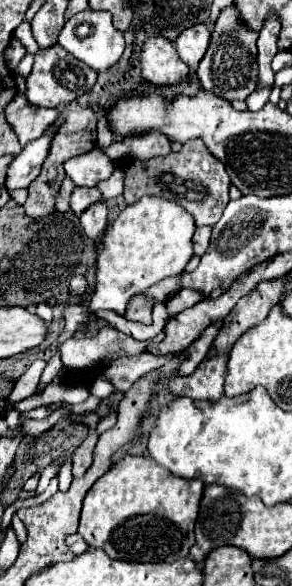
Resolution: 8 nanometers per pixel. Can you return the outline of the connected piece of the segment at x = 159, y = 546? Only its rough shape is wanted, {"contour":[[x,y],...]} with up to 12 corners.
{"contour":[[125,455],[83,499],[111,559],[189,555],[203,483]]}

